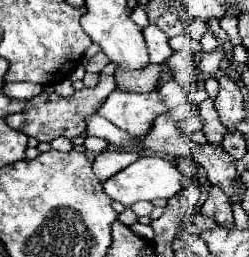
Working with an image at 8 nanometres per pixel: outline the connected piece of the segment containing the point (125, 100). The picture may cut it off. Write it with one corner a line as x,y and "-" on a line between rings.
115,89
103,101
99,113
119,129
139,139
151,129
151,123
157,115
167,113
167,105
159,99
157,91
135,93

